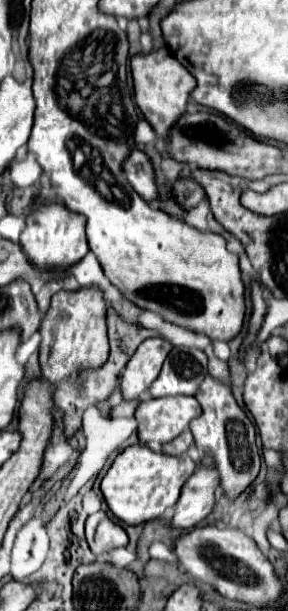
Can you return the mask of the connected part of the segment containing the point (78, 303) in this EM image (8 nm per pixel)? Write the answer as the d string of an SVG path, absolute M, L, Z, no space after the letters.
M84 287L78 291L58 291L40 325L40 367L42 377L58 385L76 369L98 367L108 357L106 337L106 301L100 287Z

